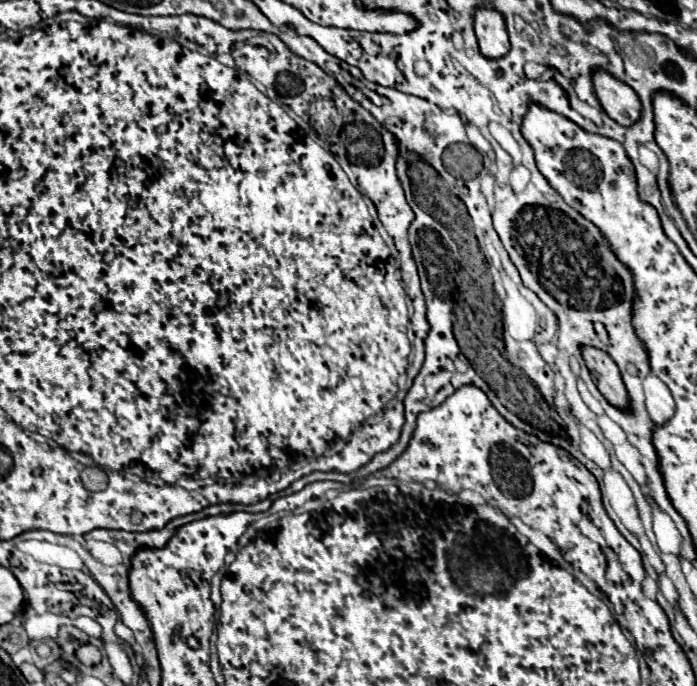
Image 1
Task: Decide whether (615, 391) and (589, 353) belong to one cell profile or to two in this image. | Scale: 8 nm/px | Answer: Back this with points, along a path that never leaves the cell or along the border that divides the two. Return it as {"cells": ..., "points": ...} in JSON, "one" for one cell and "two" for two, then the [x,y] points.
{"cells":"one","points":[[602,369],[598,357]]}

